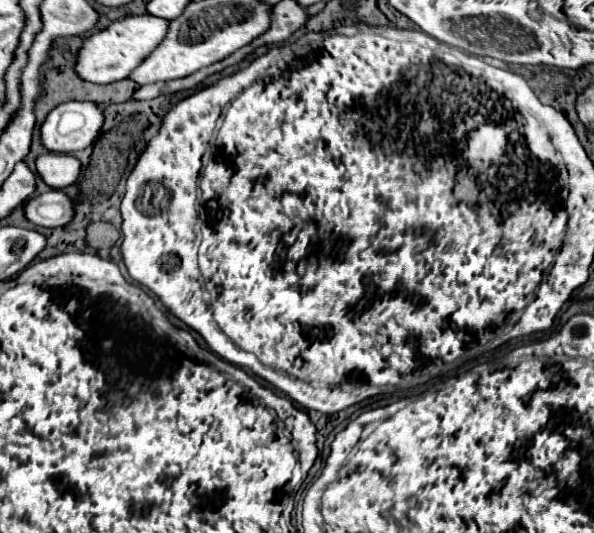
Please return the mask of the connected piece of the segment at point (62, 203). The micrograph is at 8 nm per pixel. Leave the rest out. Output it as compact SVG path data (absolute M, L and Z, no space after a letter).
M49 190L41 196L29 198L23 204L25 218L37 226L57 228L65 226L73 218L73 200L59 190Z

